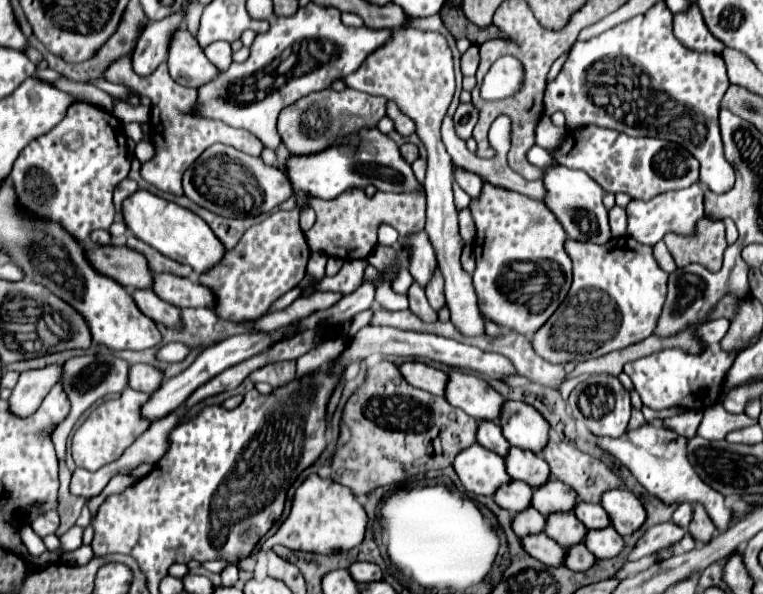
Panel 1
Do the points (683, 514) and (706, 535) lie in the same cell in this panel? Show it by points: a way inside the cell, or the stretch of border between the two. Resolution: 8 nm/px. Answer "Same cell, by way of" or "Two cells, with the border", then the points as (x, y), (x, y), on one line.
Two cells, with the border (687, 530), (690, 521), (692, 520), (692, 504)

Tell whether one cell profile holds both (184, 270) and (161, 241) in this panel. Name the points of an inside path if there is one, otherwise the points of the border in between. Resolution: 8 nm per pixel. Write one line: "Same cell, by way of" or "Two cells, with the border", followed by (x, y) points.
Two cells, with the border (128, 234), (141, 239), (150, 247), (156, 249), (157, 252), (178, 263), (191, 265), (194, 275)

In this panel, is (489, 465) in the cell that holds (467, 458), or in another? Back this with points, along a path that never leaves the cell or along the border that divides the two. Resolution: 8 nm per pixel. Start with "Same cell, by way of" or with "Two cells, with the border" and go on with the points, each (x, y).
Same cell, by way of (482, 461)

